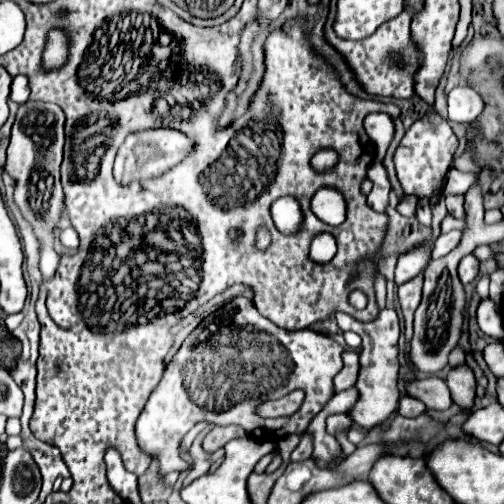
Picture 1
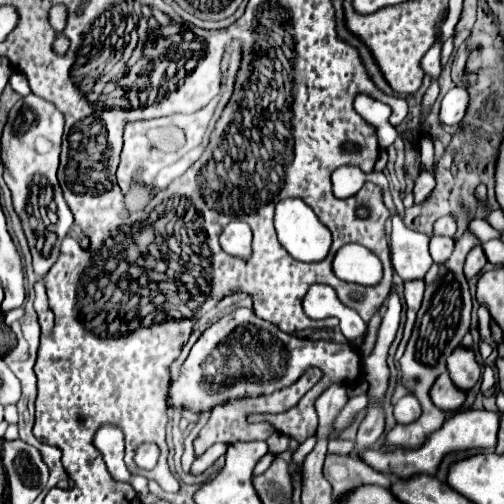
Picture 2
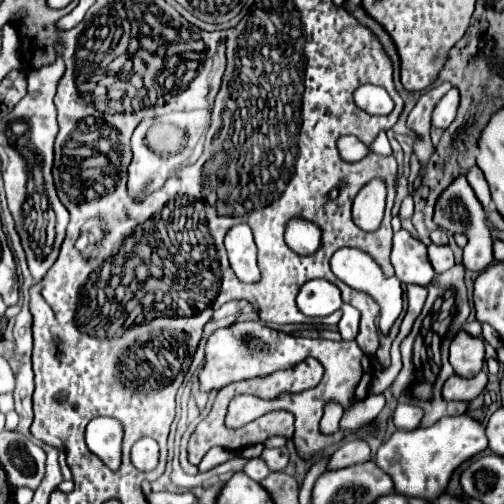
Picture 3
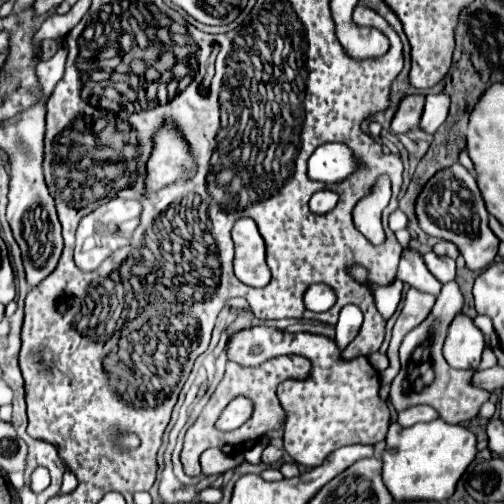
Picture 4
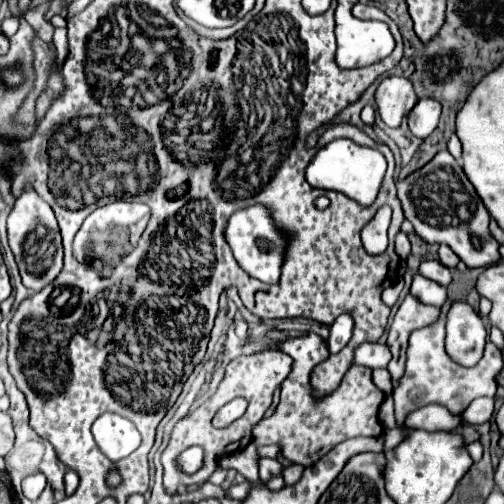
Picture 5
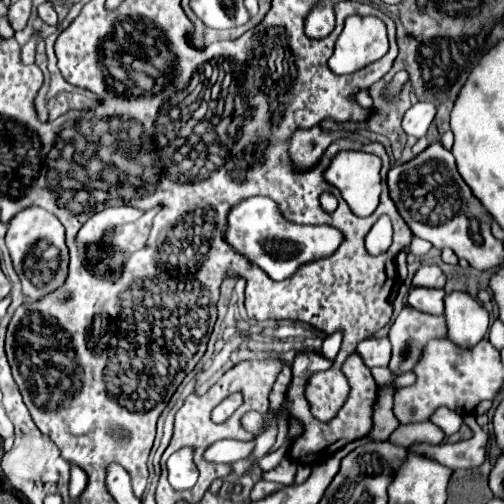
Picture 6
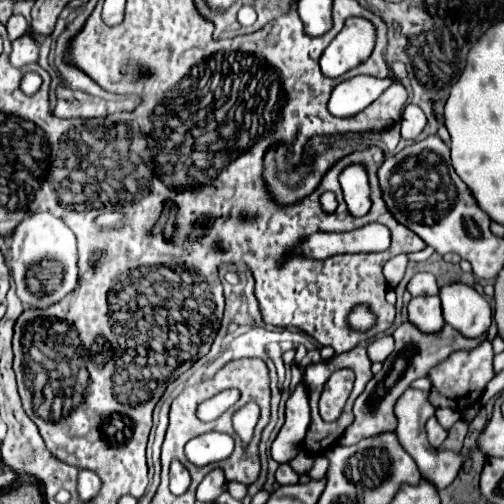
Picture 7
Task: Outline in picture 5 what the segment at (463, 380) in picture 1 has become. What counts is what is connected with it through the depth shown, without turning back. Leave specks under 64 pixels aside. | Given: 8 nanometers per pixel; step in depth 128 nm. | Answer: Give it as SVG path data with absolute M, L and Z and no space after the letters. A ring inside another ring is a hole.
M454 302L446 322L446 352L462 366L474 366L486 346L486 328L482 318L466 302Z

